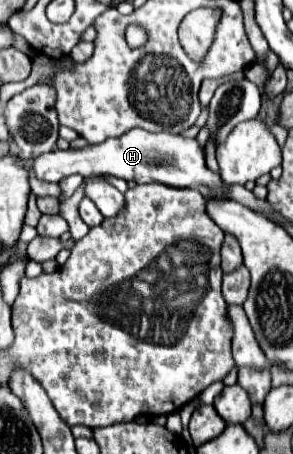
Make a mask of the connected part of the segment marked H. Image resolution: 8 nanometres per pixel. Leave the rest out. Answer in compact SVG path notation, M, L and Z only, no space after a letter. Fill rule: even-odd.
M132 128L124 136L108 138L104 144L42 154L32 162L32 172L38 180L46 182L60 182L70 174L80 174L82 178L116 176L122 180L134 180L136 184L158 182L174 188L194 188L204 198L224 198L224 182L206 166L204 148L196 138L186 138L182 134L170 132L152 134L142 128Z

